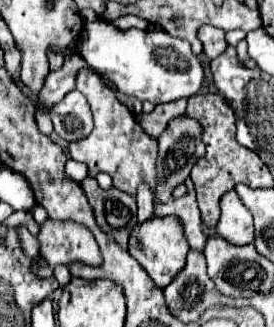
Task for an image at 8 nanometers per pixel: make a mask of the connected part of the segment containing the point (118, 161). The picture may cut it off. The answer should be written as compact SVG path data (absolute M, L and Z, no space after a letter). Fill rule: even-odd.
M83 69L77 75L77 91L81 91L93 111L95 127L89 137L83 141L73 141L69 145L71 159L83 161L89 165L89 177L95 177L99 171L105 171L113 177L115 189L121 189L129 195L135 195L139 183L149 183L155 187L157 183L157 171L155 171L155 161L157 161L157 141L149 137L141 125L137 125L135 115L119 103L115 93L101 81L101 77L89 69Z

